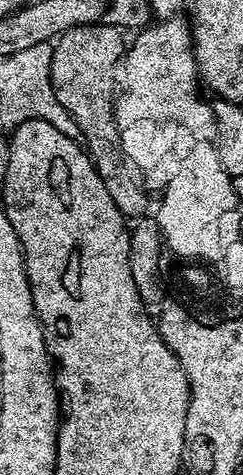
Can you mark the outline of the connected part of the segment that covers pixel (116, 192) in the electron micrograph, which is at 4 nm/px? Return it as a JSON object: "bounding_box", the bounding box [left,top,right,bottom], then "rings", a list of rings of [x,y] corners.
{"bounding_box":[52,25,148,219],"rings":[[[82,25],[61,33],[52,51],[52,89],[58,103],[66,107],[70,119],[78,123],[86,152],[92,158],[92,165],[102,183],[106,183],[106,191],[110,191],[114,207],[118,207],[126,219],[136,219],[147,210],[144,208],[148,205],[148,197],[144,194],[145,186],[138,180],[121,150],[114,108],[118,81],[112,76],[115,73],[117,76],[118,66],[126,52],[126,37],[124,41],[123,36],[125,34],[114,25]]]}

